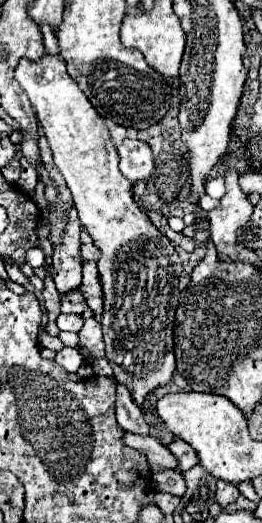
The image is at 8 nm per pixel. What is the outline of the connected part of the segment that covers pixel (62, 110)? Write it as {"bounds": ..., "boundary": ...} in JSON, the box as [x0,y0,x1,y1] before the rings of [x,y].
{"bounds":[16,55,184,407],"boundary":[[[60,55],[40,57],[38,61],[22,59],[16,71],[16,79],[20,87],[28,93],[32,109],[46,133],[50,149],[54,153],[54,163],[66,179],[68,189],[72,191],[74,205],[78,209],[80,223],[88,229],[94,245],[100,249],[98,273],[104,293],[104,315],[102,315],[102,331],[106,343],[106,359],[114,371],[118,383],[126,385],[132,393],[132,399],[138,407],[144,407],[146,397],[166,383],[170,383],[176,361],[174,361],[174,313],[178,307],[178,281],[184,271],[182,259],[178,257],[172,243],[156,243],[160,239],[160,231],[152,225],[148,215],[140,209],[138,201],[132,195],[132,183],[120,175],[118,169],[118,151],[112,143],[108,125],[100,119],[84,91],[80,91],[78,83],[68,75],[66,63]]]}

